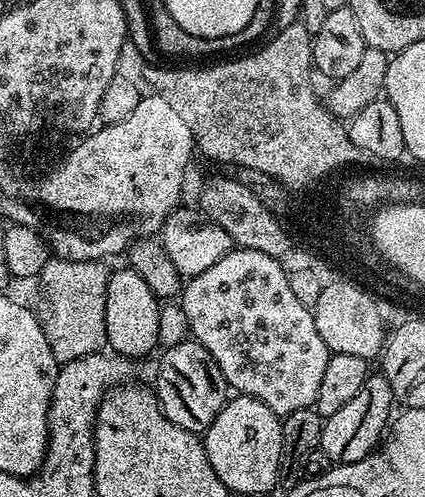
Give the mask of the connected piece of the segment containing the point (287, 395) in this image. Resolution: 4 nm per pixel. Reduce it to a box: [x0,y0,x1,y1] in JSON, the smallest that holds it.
[181,247,332,419]

